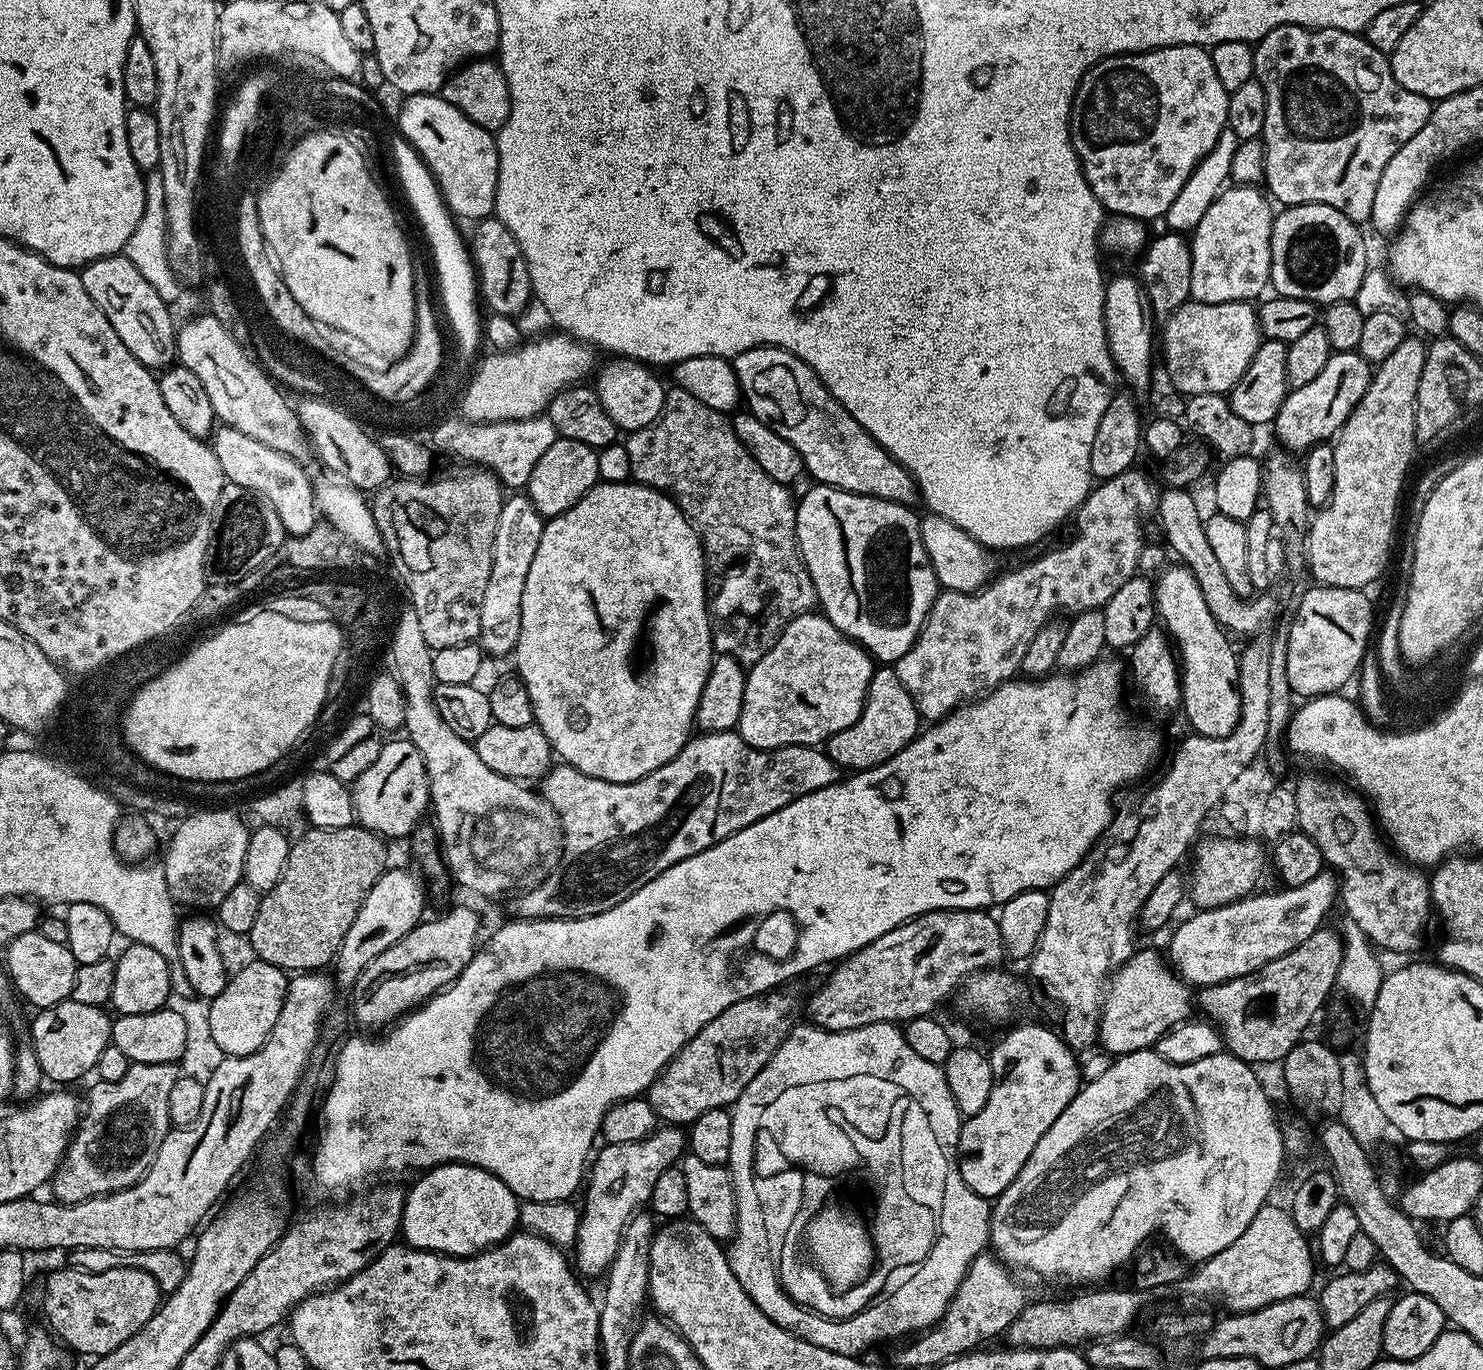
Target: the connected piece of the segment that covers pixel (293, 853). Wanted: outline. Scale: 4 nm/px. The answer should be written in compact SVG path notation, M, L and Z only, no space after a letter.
M309 827L307 831L297 844L295 841L289 847L282 878L269 892L261 895L258 918L254 918L254 926L246 933L246 940L256 951L253 952L255 959L270 962L292 974L324 970L335 961L342 938L346 938L346 930L354 923L360 903L390 864L388 848L384 845L387 843L368 828Z

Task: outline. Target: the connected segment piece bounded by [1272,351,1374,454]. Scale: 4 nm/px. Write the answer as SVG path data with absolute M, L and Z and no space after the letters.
M1358 351L1335 352L1323 366L1320 374L1305 386L1291 389L1272 423L1280 445L1297 454L1309 450L1313 445L1335 437L1341 426L1350 418L1358 406L1362 394L1372 381L1374 368Z

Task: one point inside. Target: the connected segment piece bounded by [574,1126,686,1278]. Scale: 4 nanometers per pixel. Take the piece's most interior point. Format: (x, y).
(620, 1182)

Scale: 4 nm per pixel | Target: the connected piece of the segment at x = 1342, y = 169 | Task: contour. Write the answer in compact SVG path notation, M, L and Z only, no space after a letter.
M1283 24L1282 26L1278 26L1274 30L1270 30L1270 34L1266 34L1262 39L1255 41L1254 66L1256 67L1254 73L1255 79L1259 80L1260 85L1266 90L1266 126L1262 133L1262 143L1264 145L1263 183L1265 185L1268 184L1268 188L1266 187L1267 195L1271 197L1277 205L1280 203L1280 206L1291 206L1293 204L1325 204L1326 206L1334 206L1334 210L1346 214L1346 218L1350 218L1355 224L1363 225L1365 222L1371 221L1372 211L1374 210L1374 190L1378 190L1378 178L1382 178L1382 170L1386 170L1386 162L1390 162L1390 158L1394 158L1394 154L1398 154L1398 150L1402 146L1406 146L1406 142L1410 142L1410 138L1414 138L1414 134L1418 134L1418 130L1422 130L1422 126L1426 126L1426 118L1430 118L1434 107L1433 101L1427 100L1422 94L1414 94L1414 90L1406 90L1406 86L1402 86L1398 82L1398 78L1394 78L1389 57L1372 46L1363 35L1354 32L1343 32L1337 28L1303 28L1297 24Z

